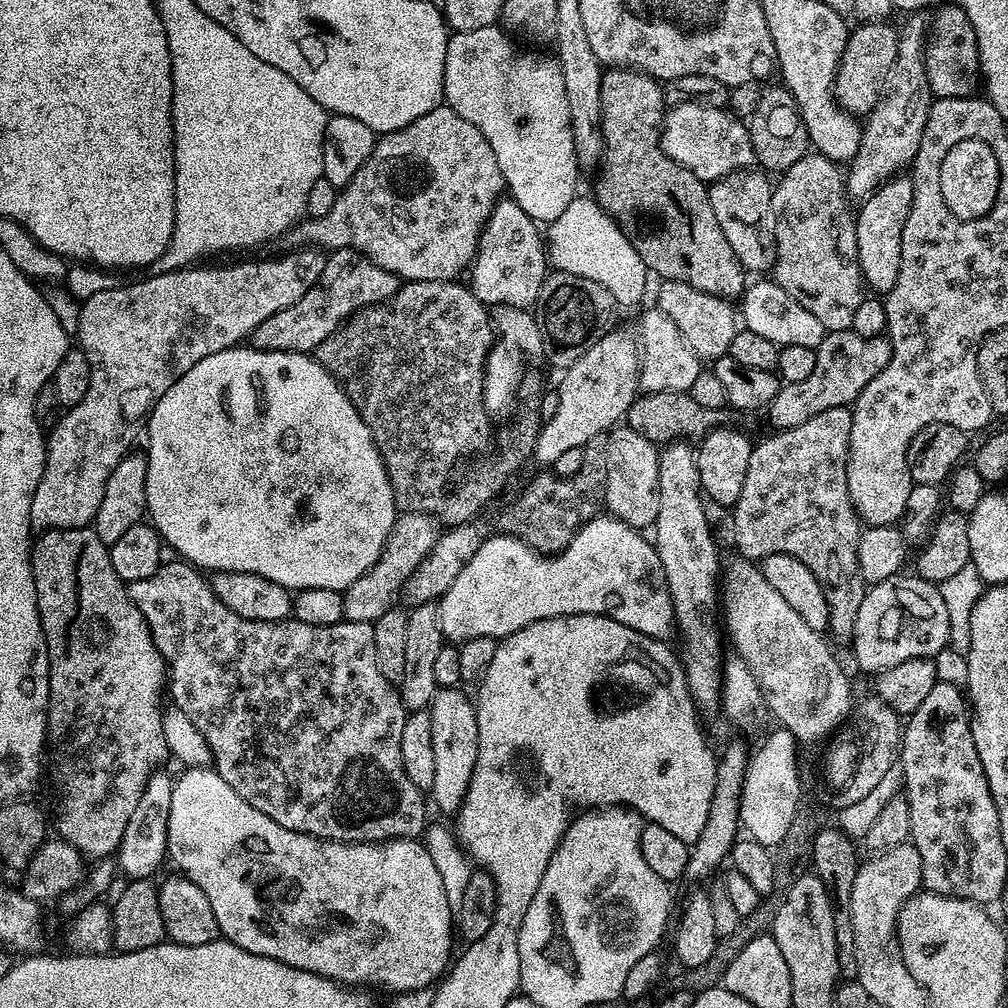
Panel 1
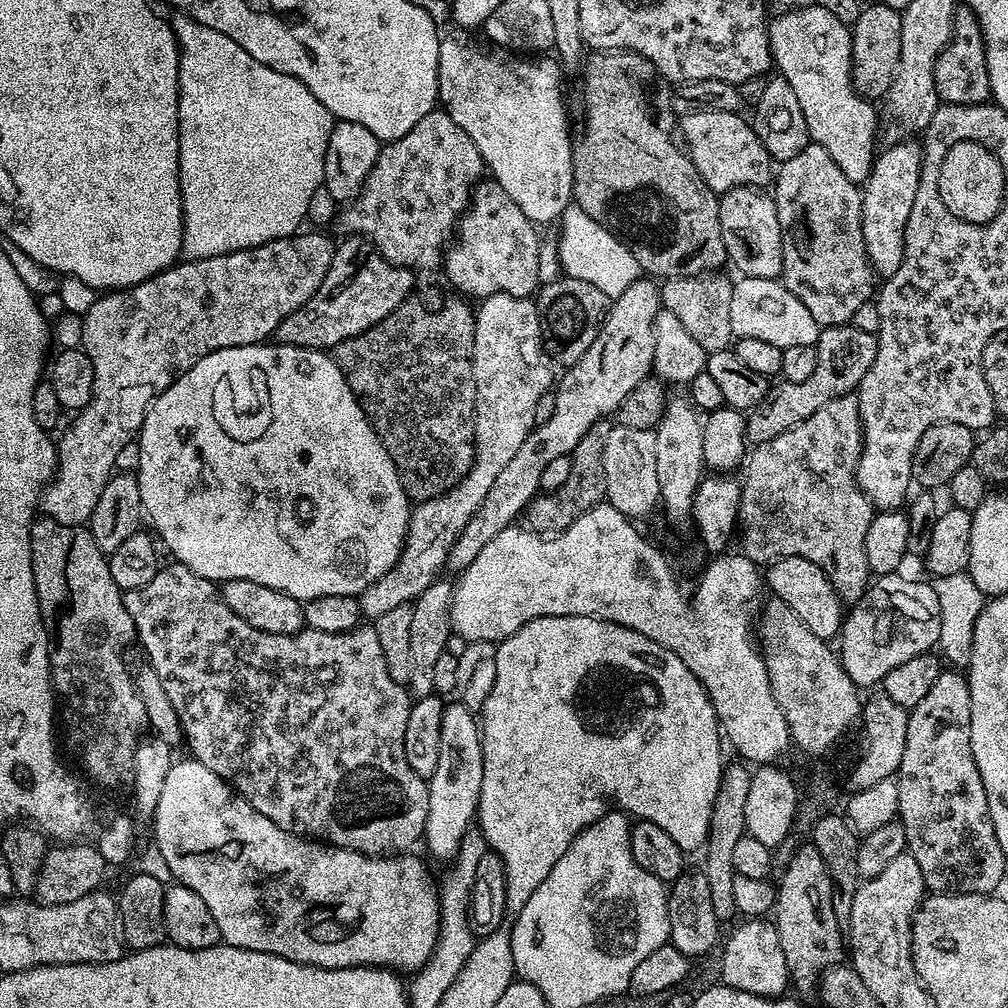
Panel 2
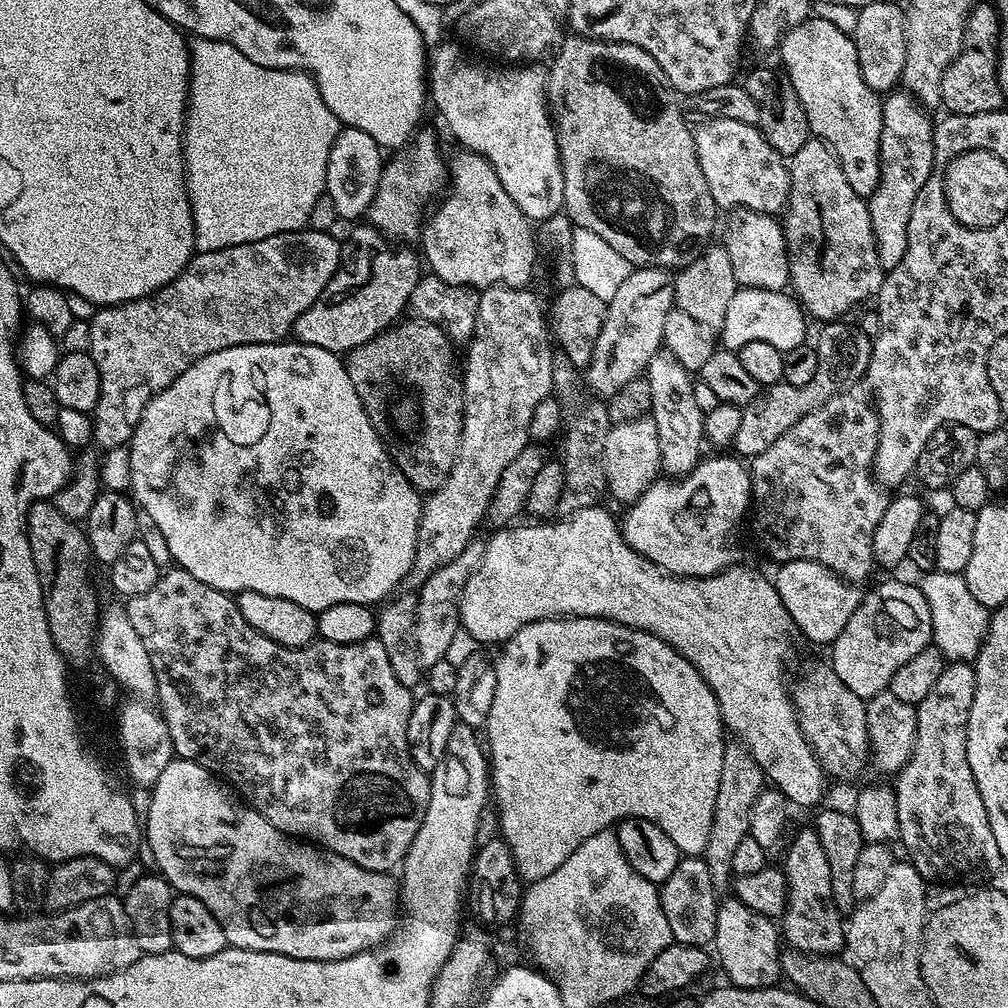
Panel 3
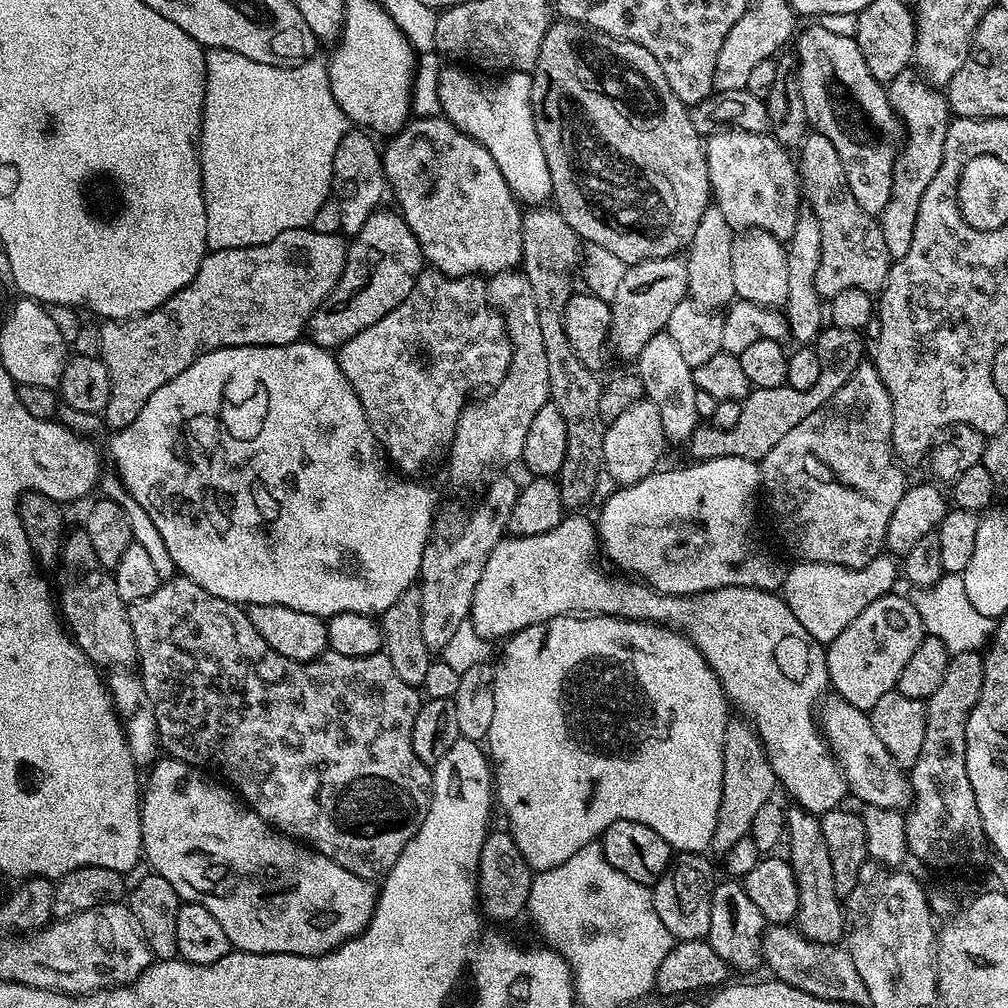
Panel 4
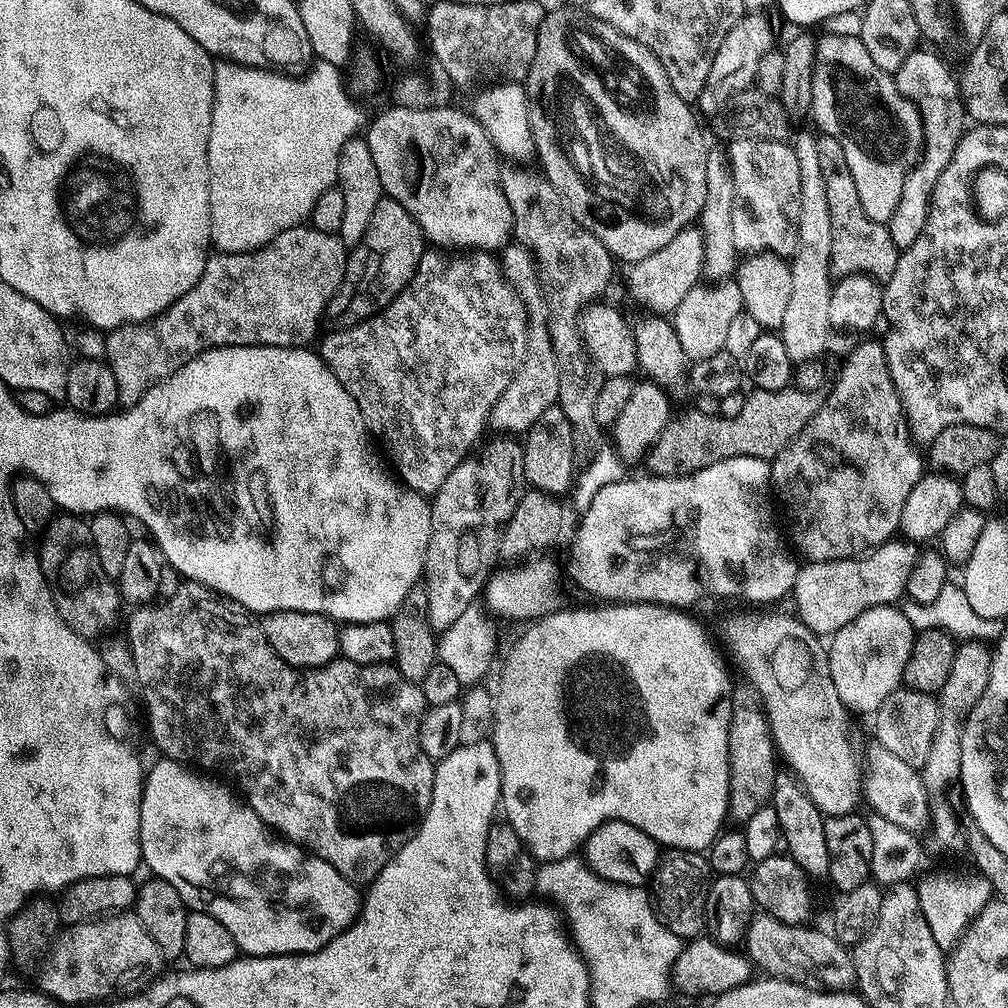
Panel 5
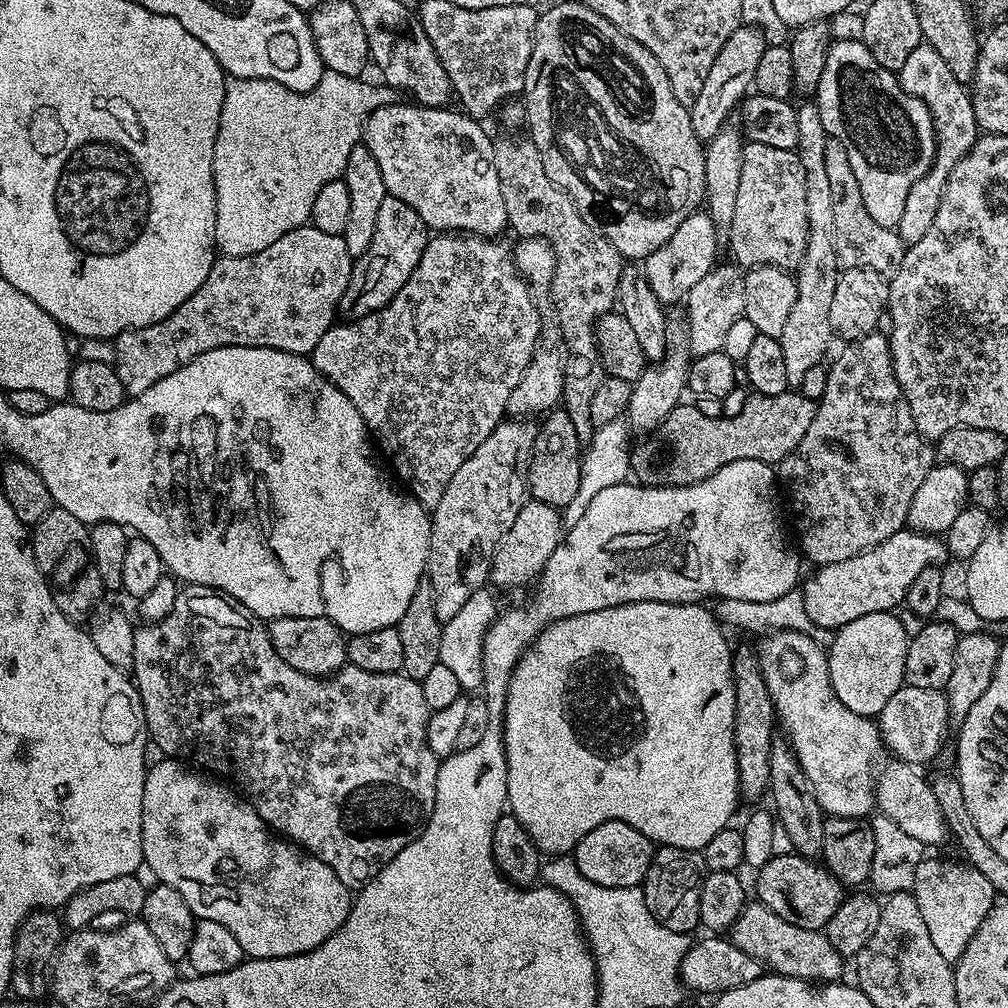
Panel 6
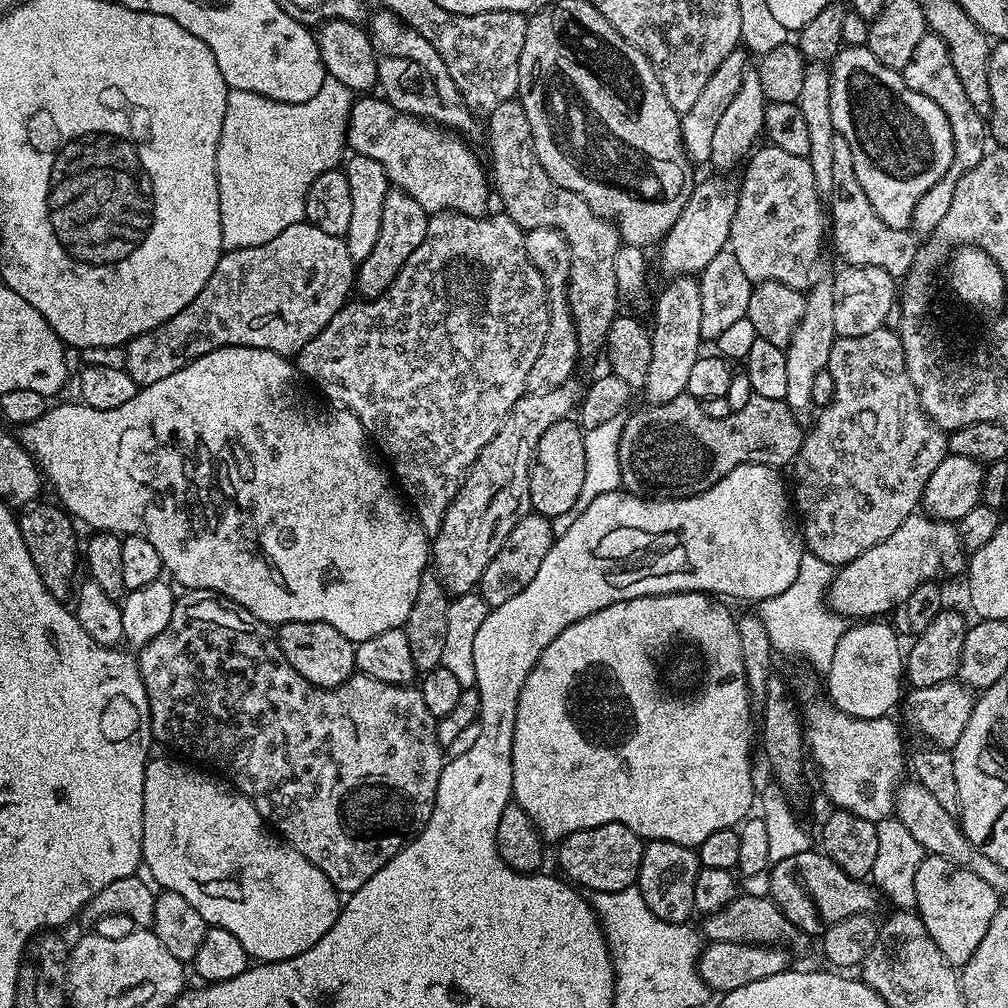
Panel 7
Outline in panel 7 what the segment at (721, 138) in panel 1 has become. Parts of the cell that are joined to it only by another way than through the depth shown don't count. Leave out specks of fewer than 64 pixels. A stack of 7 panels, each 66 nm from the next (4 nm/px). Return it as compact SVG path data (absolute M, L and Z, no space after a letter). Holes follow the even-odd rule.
M775 146L767 147L757 147L743 165L744 177L738 180L738 206L734 210L734 222L730 222L727 247L753 285L778 282L804 290L813 279L811 268L820 256L820 247L826 244L826 204L814 182L814 170L808 159L786 154L786 150Z

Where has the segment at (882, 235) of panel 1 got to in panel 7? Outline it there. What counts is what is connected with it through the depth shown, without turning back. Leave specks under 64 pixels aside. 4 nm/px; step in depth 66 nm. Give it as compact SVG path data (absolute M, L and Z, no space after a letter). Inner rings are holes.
M925 31L922 42L918 42L914 55L910 57L910 62L902 70L902 75L906 86L910 86L910 90L918 90L926 94L926 98L934 101L942 110L942 114L946 114L950 124L950 134L954 138L956 147L953 163L948 173L938 182L934 182L934 186L930 186L930 190L926 190L922 198L918 198L918 206L914 206L911 231L917 237L927 238L932 235L938 222L946 218L946 213L950 210L950 202L954 202L954 190L958 186L962 173L974 170L974 166L978 166L978 162L982 162L982 158L986 155L986 147L984 148L986 120L978 114L978 110L974 110L970 98L966 98L962 90L962 82L958 74L954 74L954 66L950 62L946 42L942 42L942 38L938 38L933 32Z

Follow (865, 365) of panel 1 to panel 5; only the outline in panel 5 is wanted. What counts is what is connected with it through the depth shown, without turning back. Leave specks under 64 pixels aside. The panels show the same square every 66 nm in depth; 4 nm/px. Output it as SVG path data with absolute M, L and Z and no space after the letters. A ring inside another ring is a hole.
M757 388L745 395L742 414L737 414L735 418L707 416L689 410L685 416L669 419L658 442L648 452L647 471L653 476L689 476L714 462L735 456L771 461L803 430L806 422L818 414L821 399L820 392L771 392Z

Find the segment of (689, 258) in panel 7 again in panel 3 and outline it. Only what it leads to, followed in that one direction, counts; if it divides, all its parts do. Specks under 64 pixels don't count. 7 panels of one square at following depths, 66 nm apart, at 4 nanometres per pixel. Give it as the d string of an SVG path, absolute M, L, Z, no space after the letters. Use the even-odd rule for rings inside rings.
M636 268L622 286L615 291L614 298L610 298L604 310L602 330L594 342L594 350L590 362L586 365L586 388L590 393L597 392L597 397L607 398L613 396L626 382L639 380L645 375L650 358L654 358L661 351L664 342L664 327L666 318L672 313L676 302L674 294L673 277L662 268Z

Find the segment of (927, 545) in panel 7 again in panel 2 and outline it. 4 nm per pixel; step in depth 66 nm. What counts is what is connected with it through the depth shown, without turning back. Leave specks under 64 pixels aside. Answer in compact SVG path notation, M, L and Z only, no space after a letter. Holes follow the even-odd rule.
M782 556L767 565L766 584L771 595L777 600L786 602L794 614L818 638L829 642L835 641L840 635L842 621L846 616L846 608L838 598L834 586L826 578L826 574L814 562L806 562L806 558L797 556ZM768 568L768 572L767 572Z

